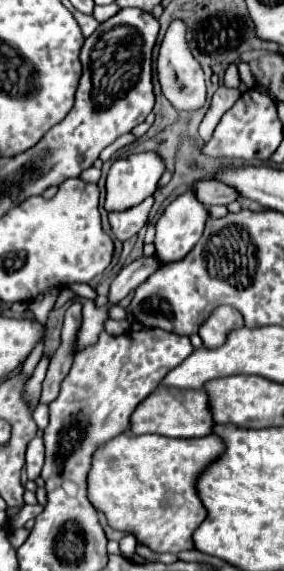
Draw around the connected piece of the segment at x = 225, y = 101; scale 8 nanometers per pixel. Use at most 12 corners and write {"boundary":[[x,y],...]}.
{"boundary":[[219,85],[199,127],[209,141],[223,113],[237,101],[239,89]]}

